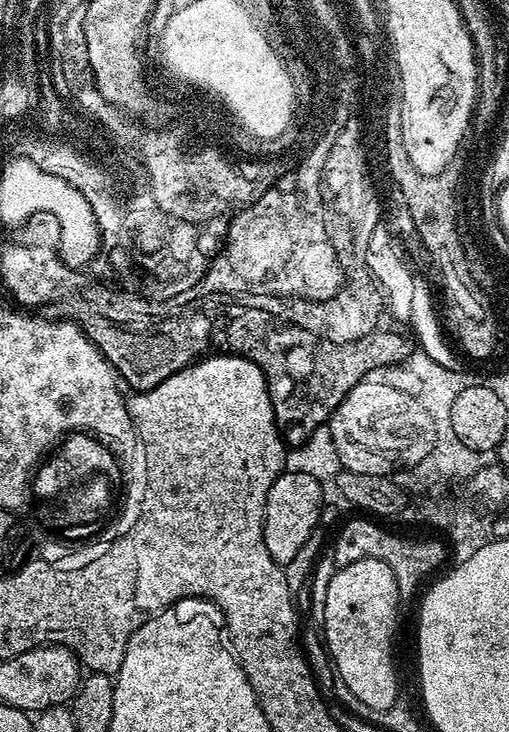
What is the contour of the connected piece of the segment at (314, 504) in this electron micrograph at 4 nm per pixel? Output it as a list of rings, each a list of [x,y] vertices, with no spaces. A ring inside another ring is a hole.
[[[285,470],[270,486],[270,494],[266,494],[266,510],[264,511],[264,541],[266,550],[270,550],[270,558],[281,566],[293,561],[298,550],[306,545],[316,528],[321,527],[321,512],[325,508],[324,488],[317,477],[299,470]]]

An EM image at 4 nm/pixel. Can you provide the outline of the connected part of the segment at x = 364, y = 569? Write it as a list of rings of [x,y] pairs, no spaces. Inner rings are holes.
[[[362,558],[358,562],[350,562],[350,566],[335,569],[330,578],[330,586],[326,586],[326,614],[322,621],[322,627],[324,627],[324,640],[328,643],[328,652],[332,655],[333,662],[336,663],[335,675],[350,690],[352,699],[365,704],[369,713],[372,714],[375,714],[378,710],[390,710],[390,706],[398,703],[398,696],[396,696],[396,664],[392,661],[392,635],[396,632],[396,615],[399,614],[400,607],[402,607],[402,601],[398,590],[398,582],[394,578],[394,570],[390,570],[390,566],[386,566],[386,562],[382,562],[378,558]]]

